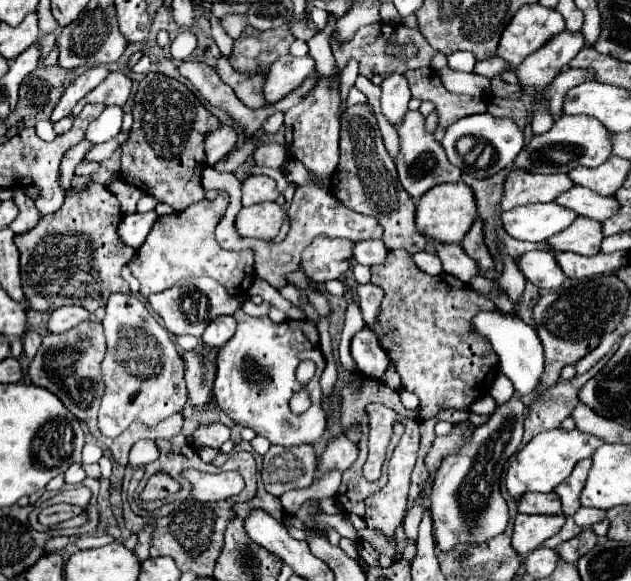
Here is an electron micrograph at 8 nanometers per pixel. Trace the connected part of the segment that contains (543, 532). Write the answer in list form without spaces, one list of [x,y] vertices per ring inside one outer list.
[[[518,514],[514,520],[512,532],[512,548],[526,556],[534,548],[542,546],[544,540],[552,538],[564,524],[564,516],[528,516]]]

